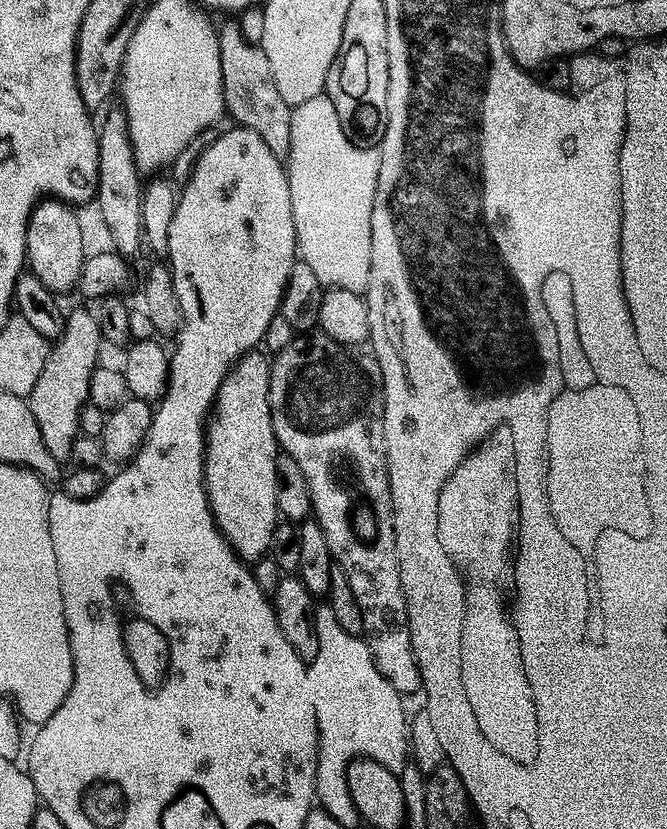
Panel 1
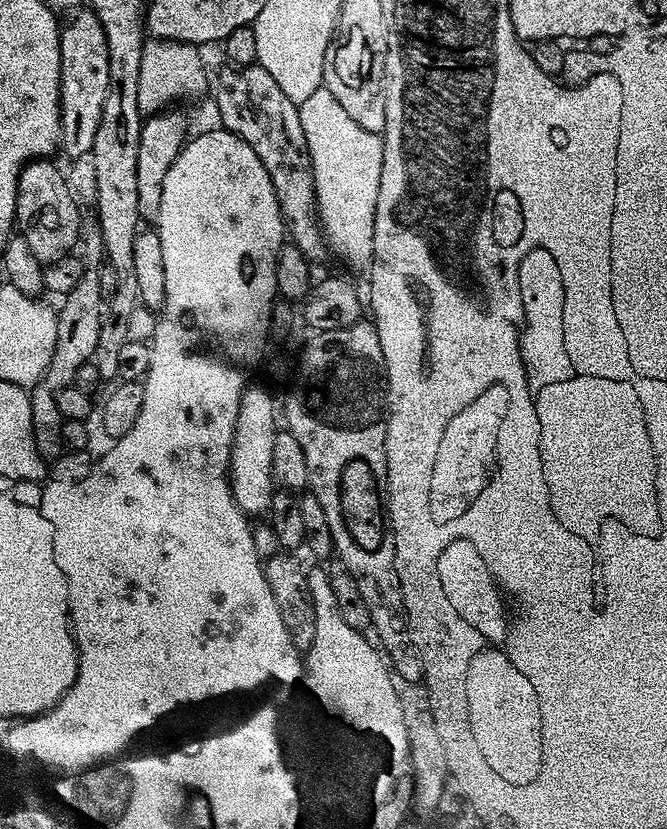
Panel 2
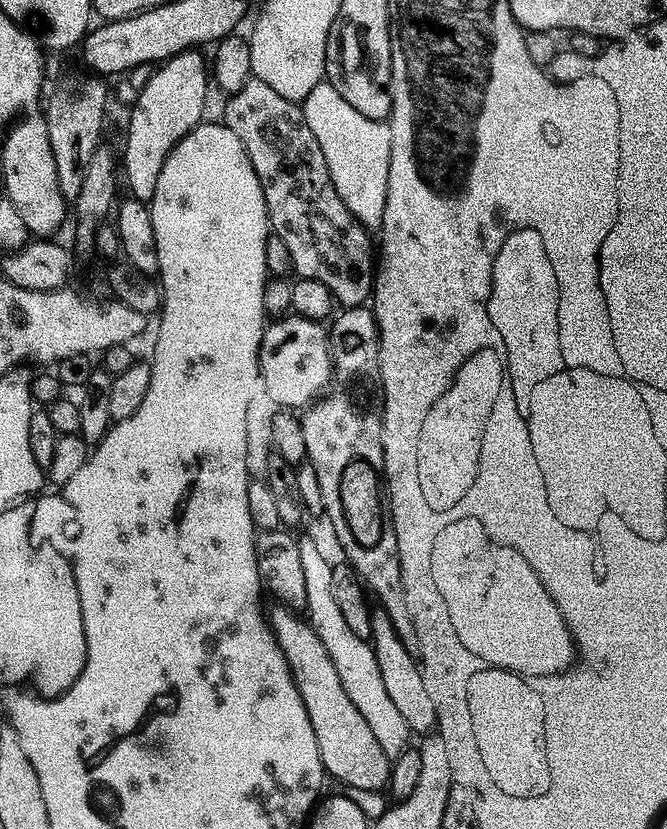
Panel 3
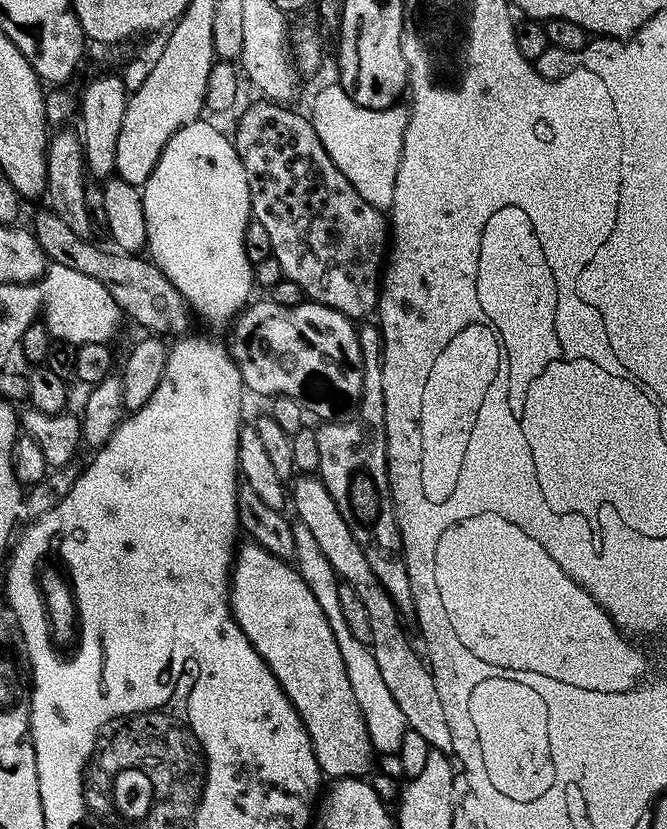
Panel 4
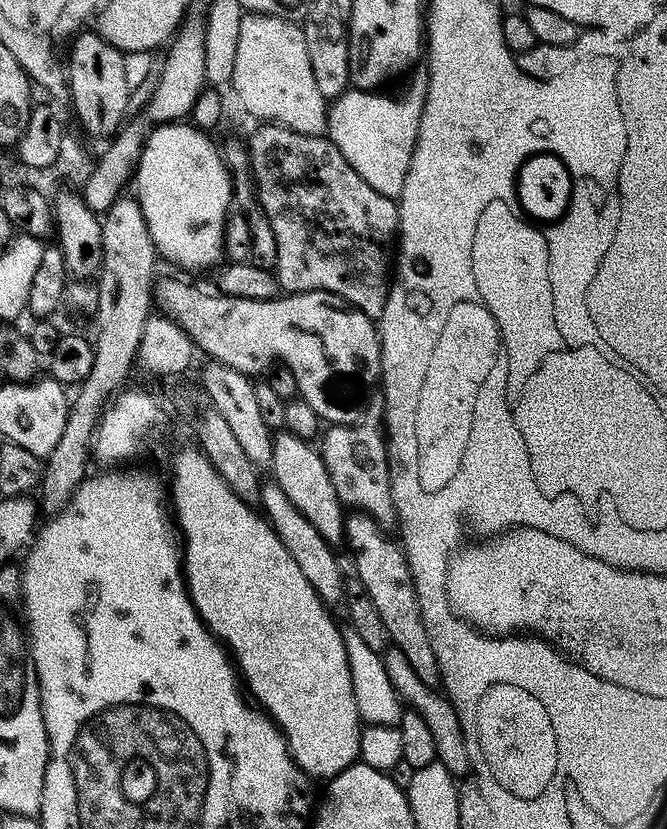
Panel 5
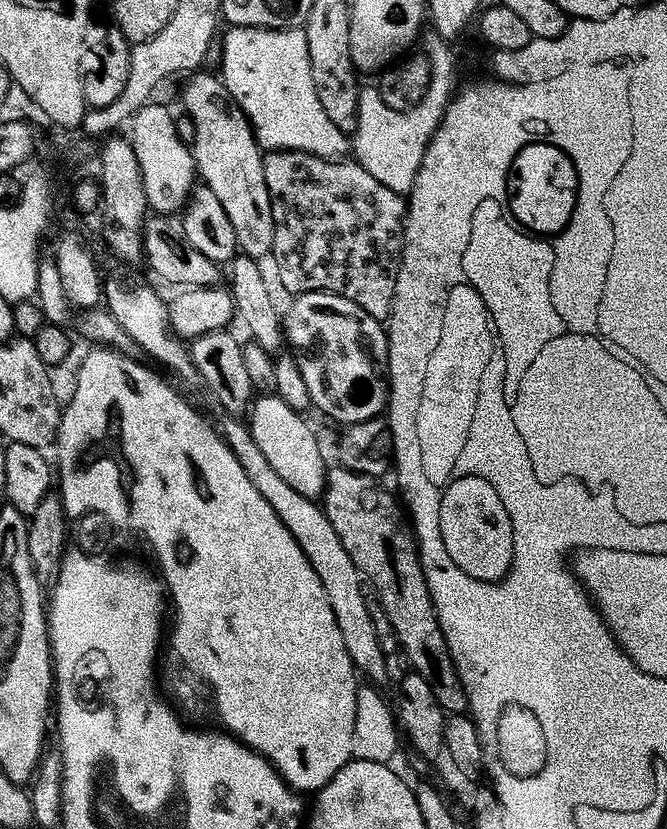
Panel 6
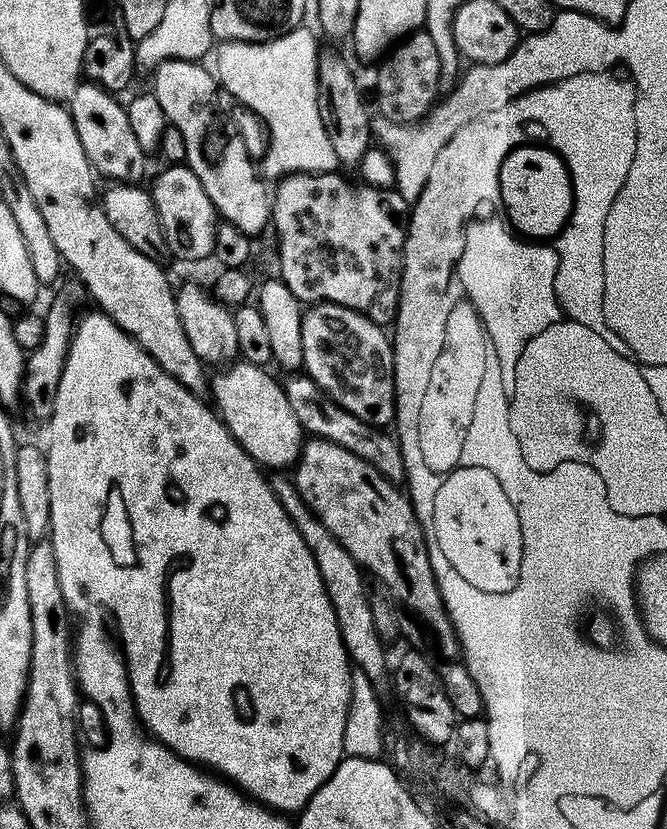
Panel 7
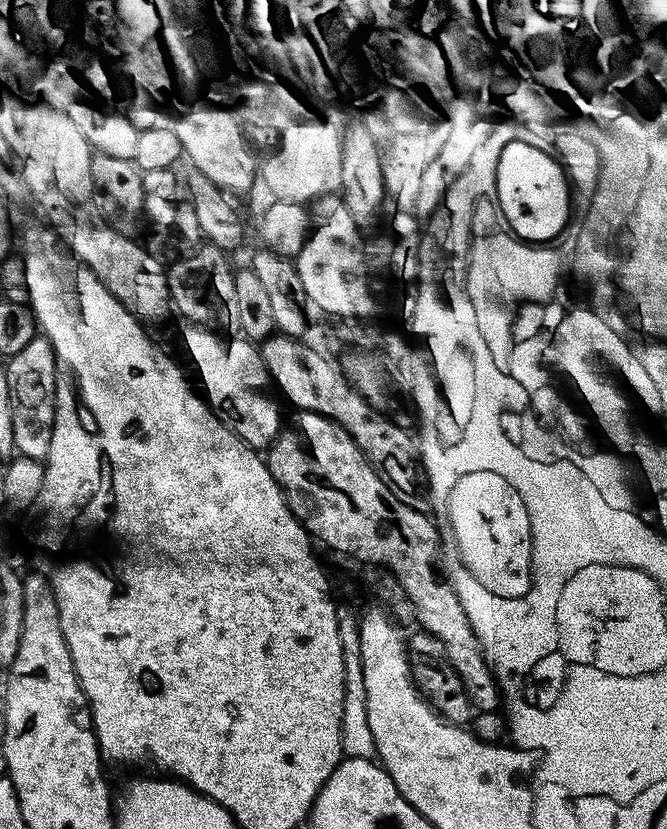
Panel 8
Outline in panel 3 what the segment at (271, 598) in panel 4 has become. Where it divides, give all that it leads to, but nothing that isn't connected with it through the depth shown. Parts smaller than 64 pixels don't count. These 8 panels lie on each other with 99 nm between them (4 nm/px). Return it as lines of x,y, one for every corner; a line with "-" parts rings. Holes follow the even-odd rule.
276,606
273,612
271,609
270,623
298,686
298,694
302,694
306,714
310,714
325,773
331,779
333,776
360,792
372,792
380,787
383,789
390,775
390,757
383,752
378,738
359,712
358,706
350,702
350,696
342,686
342,678
338,678
338,670
334,668
334,661
327,653
322,638
303,615
300,617
300,614
287,606

